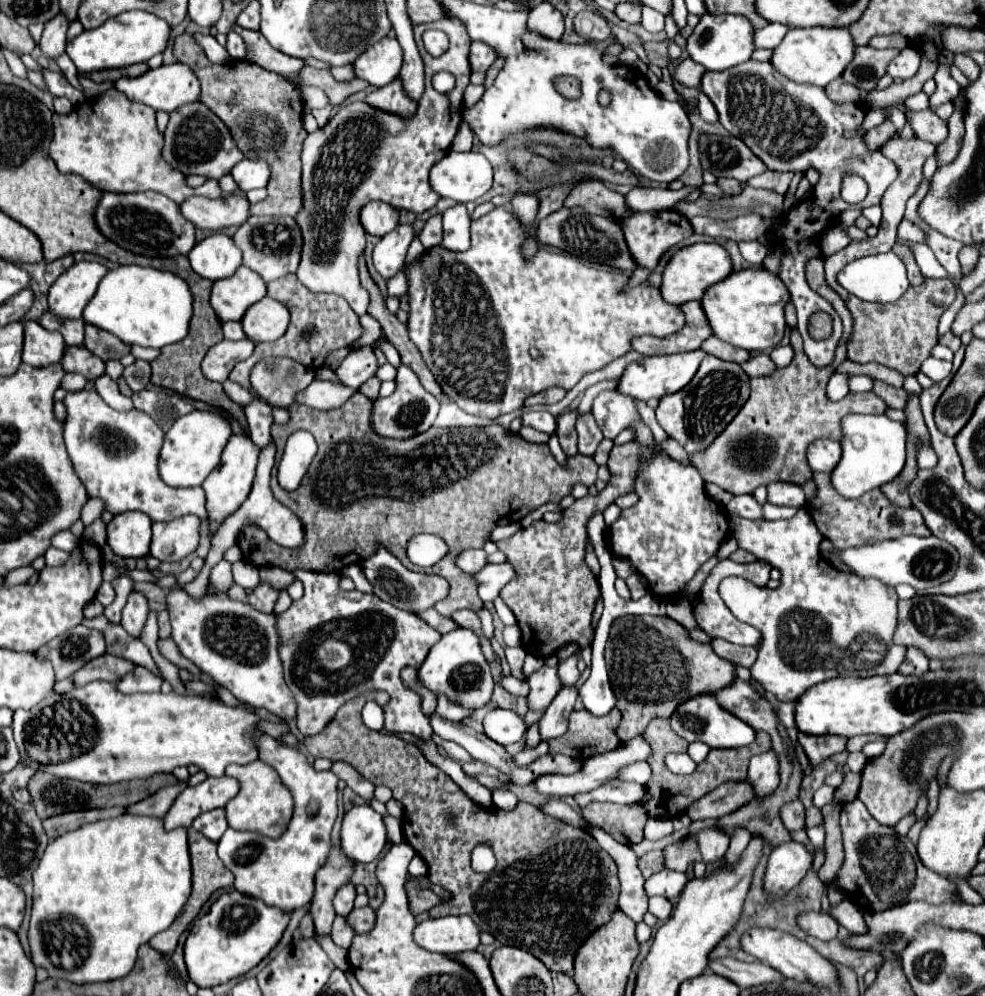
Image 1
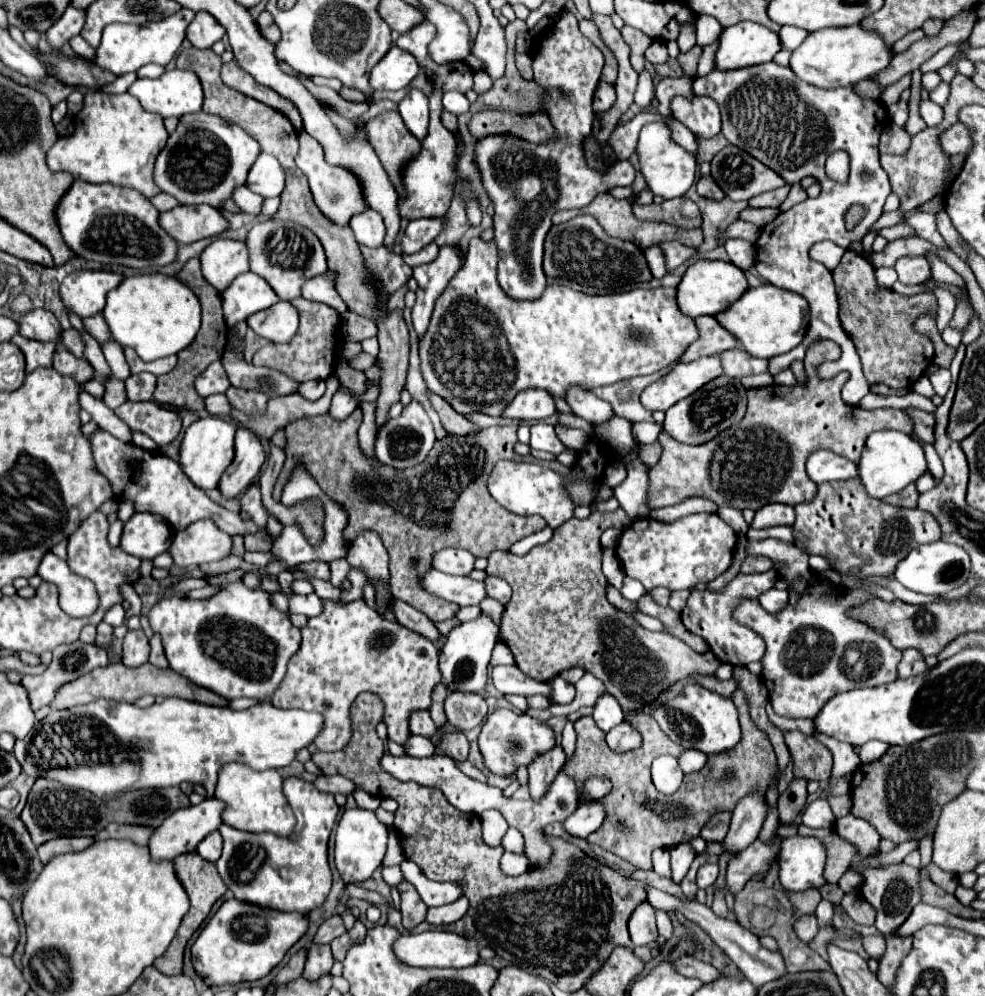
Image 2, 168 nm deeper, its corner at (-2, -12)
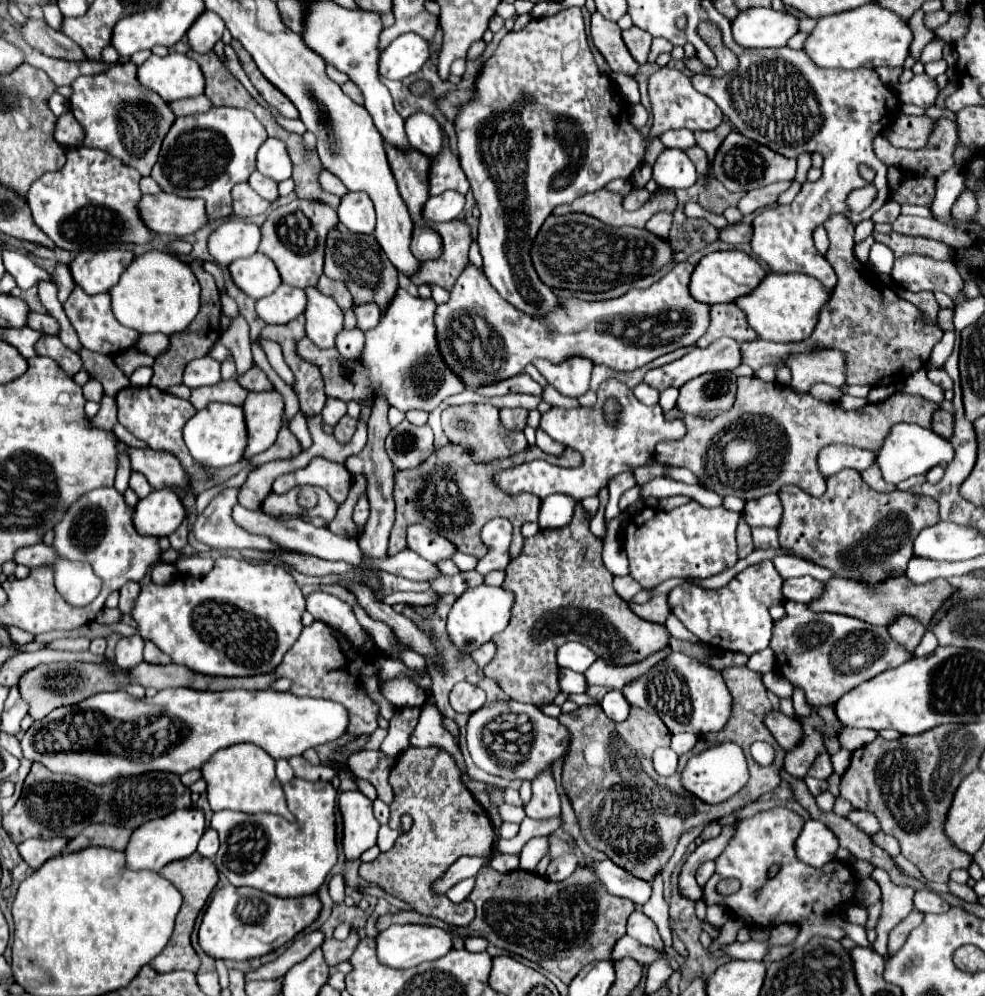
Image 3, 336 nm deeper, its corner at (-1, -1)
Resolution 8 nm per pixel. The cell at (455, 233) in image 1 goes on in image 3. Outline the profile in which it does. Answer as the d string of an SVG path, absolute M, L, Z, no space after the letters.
M399 287L383 311L377 327L365 331L365 347L355 360L342 358L335 349L319 349L307 337L297 341L295 351L303 361L315 365L321 371L327 397L373 407L373 401L383 395L387 403L401 413L411 409L429 413L447 397L467 389L467 385L451 371L439 353L433 313L433 299L419 299Z

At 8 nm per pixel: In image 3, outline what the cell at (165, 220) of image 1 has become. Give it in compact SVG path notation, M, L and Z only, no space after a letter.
M79 147L67 151L67 163L51 173L43 173L27 191L27 205L35 225L49 239L67 251L113 249L121 243L149 243L151 231L139 221L135 201L139 201L139 171L111 157L107 151Z

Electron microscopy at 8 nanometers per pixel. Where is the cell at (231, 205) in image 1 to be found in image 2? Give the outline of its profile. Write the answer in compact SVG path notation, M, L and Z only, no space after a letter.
M176 206L160 214L160 224L178 244L192 244L202 238L220 236L228 230L228 220L214 206Z

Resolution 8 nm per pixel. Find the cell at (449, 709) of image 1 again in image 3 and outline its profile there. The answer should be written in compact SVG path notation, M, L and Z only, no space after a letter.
M461 681L451 691L451 707L457 713L473 713L485 703L485 691L477 685L471 685L467 681Z

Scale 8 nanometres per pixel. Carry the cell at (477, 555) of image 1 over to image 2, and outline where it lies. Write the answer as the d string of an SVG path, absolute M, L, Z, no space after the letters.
M446 548L440 550L432 562L432 566L450 576L468 576L474 570L474 556L462 548Z

